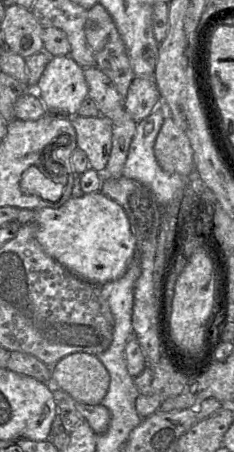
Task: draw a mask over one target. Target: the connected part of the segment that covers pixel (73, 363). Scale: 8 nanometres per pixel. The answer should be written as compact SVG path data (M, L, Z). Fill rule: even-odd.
M74 352L59 360L51 368L54 388L68 393L76 402L101 404L105 397L110 375L94 354Z

